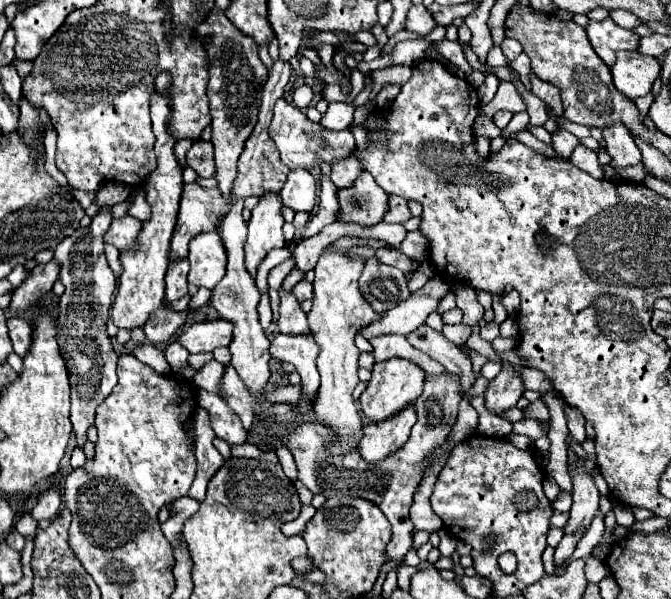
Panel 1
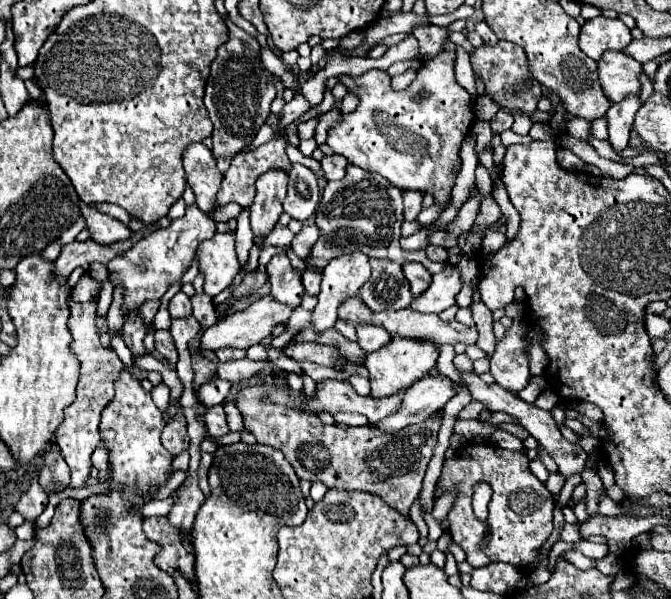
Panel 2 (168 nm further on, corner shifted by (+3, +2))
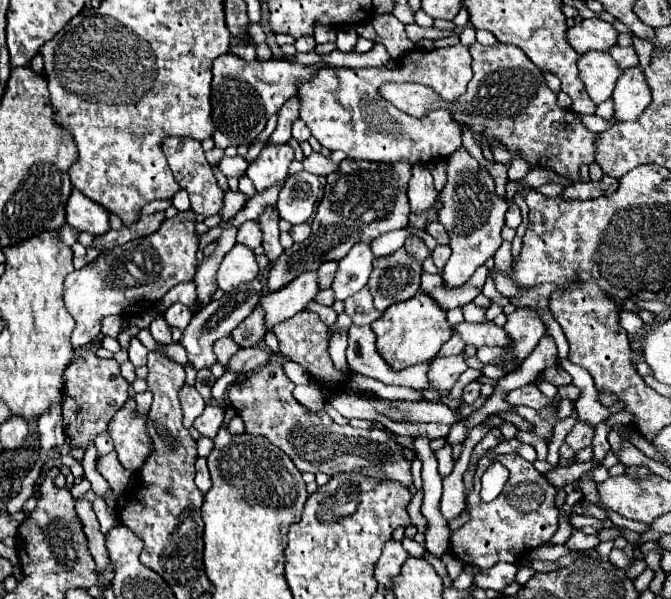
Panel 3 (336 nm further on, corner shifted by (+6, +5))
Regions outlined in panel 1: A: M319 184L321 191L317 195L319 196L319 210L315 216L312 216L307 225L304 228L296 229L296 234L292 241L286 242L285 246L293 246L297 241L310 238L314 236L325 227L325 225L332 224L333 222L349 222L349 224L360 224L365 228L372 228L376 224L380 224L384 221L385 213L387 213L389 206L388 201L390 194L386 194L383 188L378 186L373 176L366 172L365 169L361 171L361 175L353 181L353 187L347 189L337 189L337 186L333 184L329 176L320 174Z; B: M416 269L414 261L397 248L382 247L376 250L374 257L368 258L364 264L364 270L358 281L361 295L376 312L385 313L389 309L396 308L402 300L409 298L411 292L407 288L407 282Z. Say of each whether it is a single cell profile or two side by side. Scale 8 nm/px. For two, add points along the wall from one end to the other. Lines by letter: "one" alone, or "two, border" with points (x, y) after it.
A: two, border (338, 189), (335, 193), (338, 220)
B: two, border (374, 257), (397, 267), (408, 278)

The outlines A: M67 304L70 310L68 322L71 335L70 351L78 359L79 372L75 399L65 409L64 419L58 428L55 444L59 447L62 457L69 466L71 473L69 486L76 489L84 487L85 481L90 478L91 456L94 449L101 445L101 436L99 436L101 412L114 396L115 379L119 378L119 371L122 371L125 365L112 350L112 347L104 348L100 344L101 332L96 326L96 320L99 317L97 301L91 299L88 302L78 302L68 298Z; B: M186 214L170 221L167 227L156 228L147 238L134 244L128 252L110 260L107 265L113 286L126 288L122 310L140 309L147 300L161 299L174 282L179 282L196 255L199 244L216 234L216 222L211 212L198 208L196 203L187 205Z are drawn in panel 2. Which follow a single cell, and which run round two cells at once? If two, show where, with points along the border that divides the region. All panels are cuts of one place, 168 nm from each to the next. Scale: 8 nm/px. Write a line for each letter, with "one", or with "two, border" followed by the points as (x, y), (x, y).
A: one
B: one

